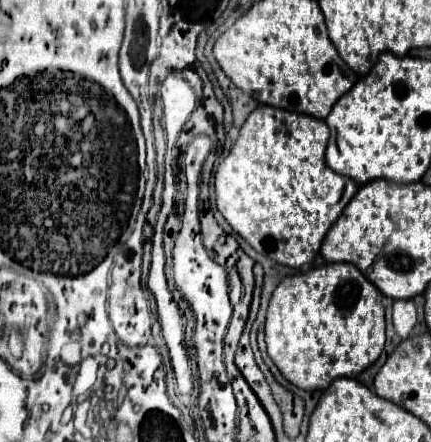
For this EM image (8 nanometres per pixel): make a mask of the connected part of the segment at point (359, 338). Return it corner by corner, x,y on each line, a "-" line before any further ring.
334,262
334,264
322,264
318,268
312,268
308,272
302,274
292,274
286,276
274,290
272,298
270,298
270,306
268,306
268,316
266,316
266,344
268,344
268,356
274,360
274,364
280,368
282,376
302,388
302,390
326,390
330,386
332,380
340,378
340,376
358,376
362,370
366,370
370,364
374,364
378,360
378,356
384,350
384,304
382,304
382,294
378,292
378,288
366,280
366,276
362,276
362,272
358,268
354,268
354,264
346,264
346,262

